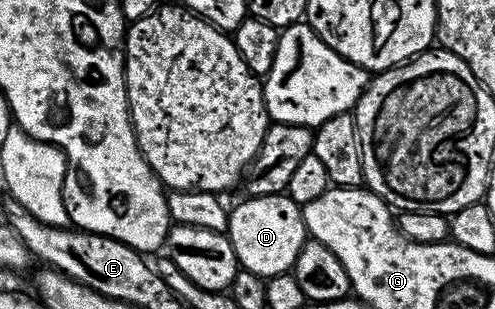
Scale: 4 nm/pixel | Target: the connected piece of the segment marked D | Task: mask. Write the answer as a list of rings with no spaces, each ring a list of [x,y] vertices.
[[[258,193],[255,199],[246,199],[243,203],[236,204],[234,211],[232,207],[229,212],[228,234],[232,249],[238,258],[239,268],[263,277],[287,274],[293,268],[300,249],[308,241],[302,207],[292,201],[286,193]]]

